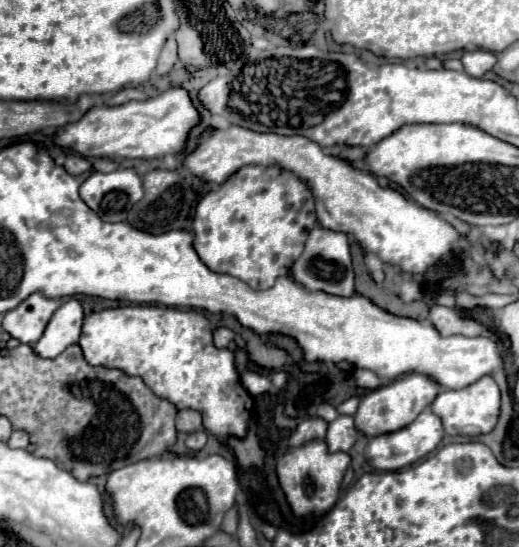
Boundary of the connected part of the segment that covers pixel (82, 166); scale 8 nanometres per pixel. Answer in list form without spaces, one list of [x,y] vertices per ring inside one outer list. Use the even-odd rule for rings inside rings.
[[[69,155],[67,159],[65,159],[65,171],[69,173],[69,175],[81,175],[81,173],[87,173],[87,169],[91,167],[89,165],[89,161],[87,159],[83,159],[83,157],[79,157],[79,155]]]

